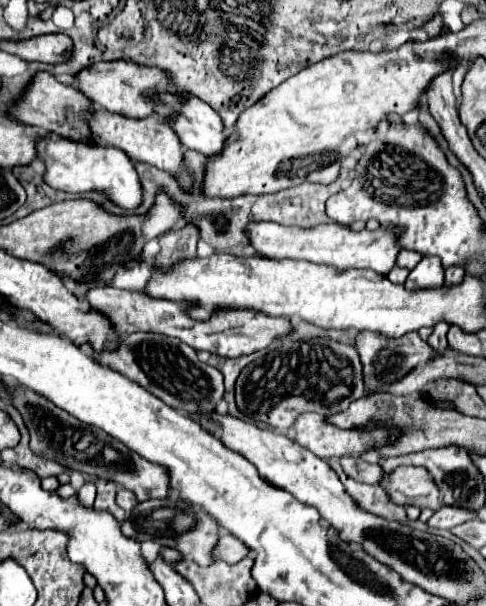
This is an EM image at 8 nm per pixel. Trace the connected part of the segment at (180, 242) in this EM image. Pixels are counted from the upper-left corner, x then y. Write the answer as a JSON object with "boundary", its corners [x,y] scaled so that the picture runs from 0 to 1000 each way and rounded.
{"boundary":[[[383,368],[366,381],[346,381],[329,391],[329,417],[321,421],[321,437],[346,444],[370,427],[395,427],[403,421],[403,401],[412,394],[412,378],[395,368]]]}

